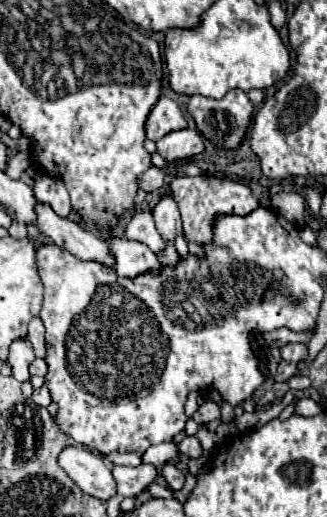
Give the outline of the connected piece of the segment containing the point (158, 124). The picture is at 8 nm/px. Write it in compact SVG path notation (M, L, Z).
M160 97L160 101L154 105L154 109L148 115L148 121L146 121L146 137L152 139L152 141L158 141L166 133L184 129L186 125L188 123L186 123L186 117L184 117L180 105L174 99Z

